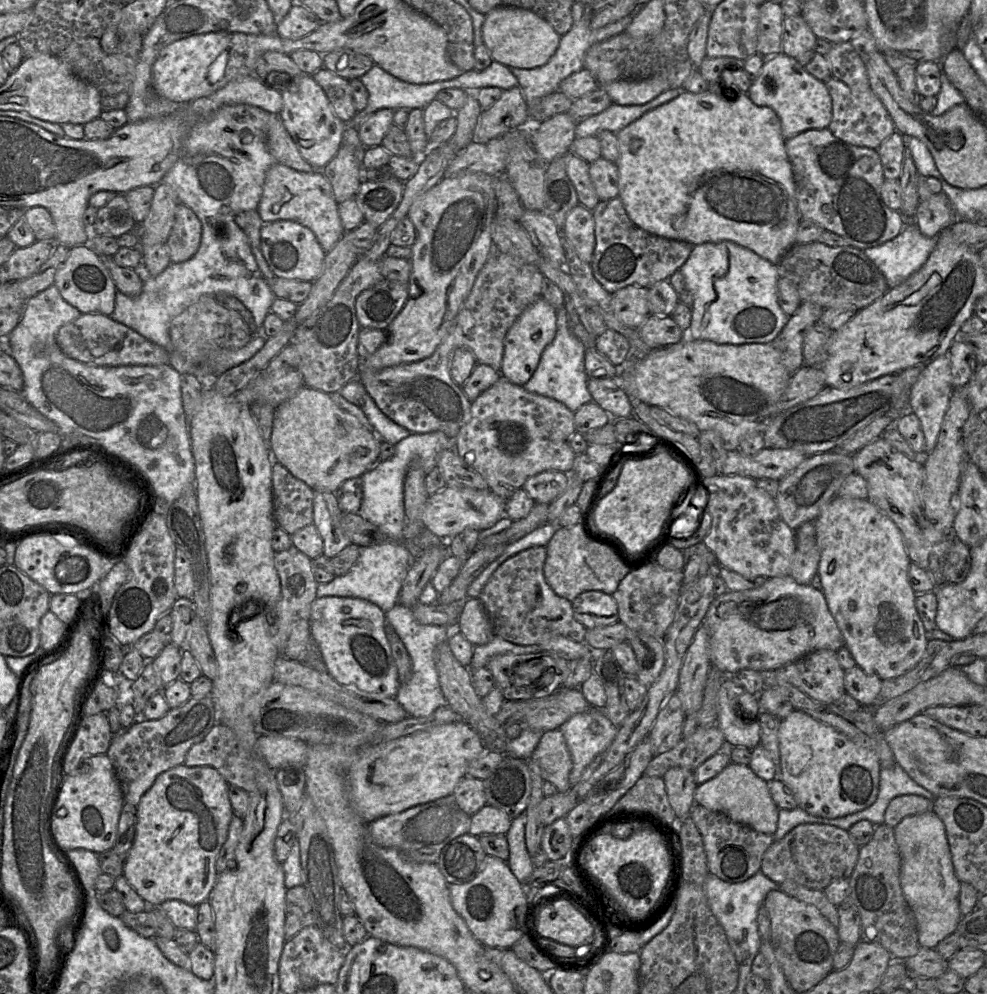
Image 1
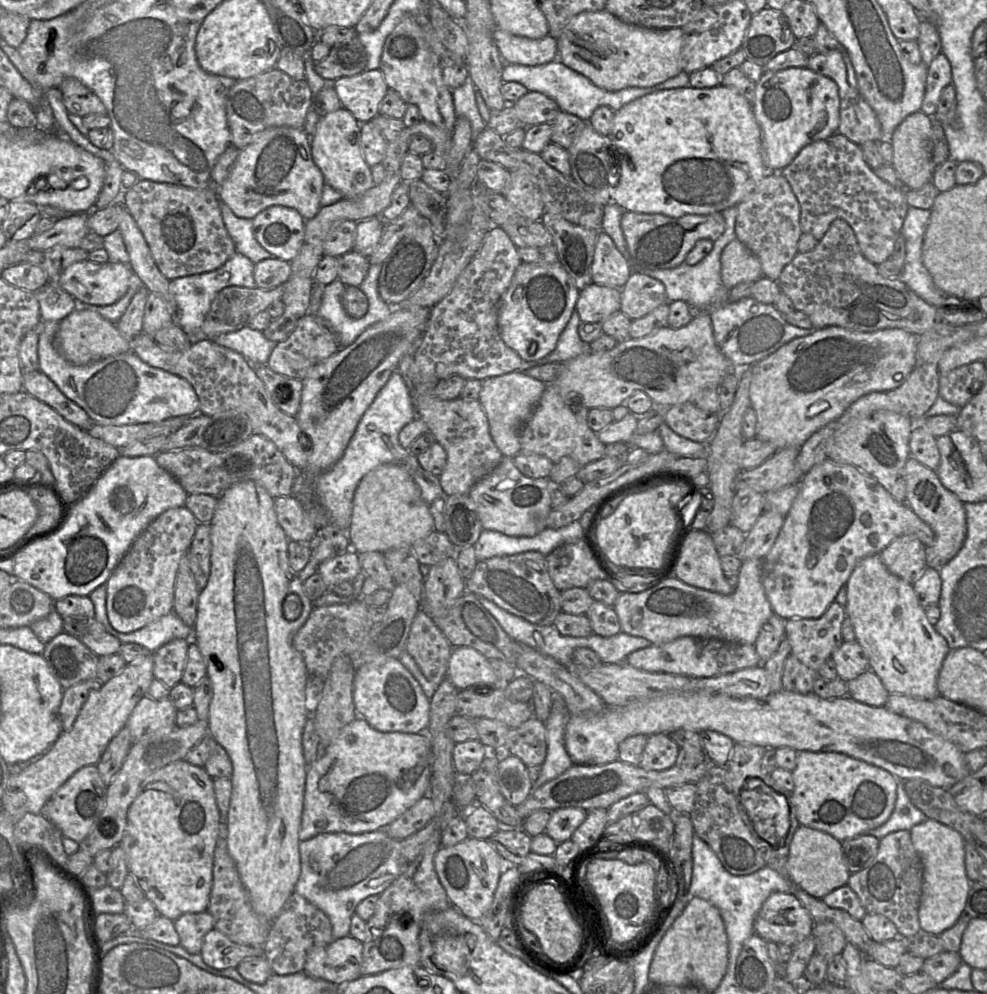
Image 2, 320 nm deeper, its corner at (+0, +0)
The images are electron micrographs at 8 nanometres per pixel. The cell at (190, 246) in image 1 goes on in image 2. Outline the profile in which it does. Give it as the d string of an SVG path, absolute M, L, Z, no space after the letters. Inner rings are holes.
M139 179L120 199L140 229L159 271L170 281L214 271L237 252L224 225L214 186L194 189Z

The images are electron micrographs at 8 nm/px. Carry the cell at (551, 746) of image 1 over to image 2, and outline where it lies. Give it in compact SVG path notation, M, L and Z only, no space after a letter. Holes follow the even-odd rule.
M536 717L508 732L505 752L519 757L527 766L542 766L547 750L546 724Z

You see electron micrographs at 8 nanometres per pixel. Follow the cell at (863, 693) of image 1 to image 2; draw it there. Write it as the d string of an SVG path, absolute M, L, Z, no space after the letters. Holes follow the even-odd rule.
M843 641L831 657L838 677L846 682L870 669L867 654L857 641Z

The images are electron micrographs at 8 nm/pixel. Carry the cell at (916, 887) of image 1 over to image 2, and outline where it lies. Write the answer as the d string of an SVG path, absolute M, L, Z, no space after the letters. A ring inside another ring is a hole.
M933 819L913 826L910 835L923 864L922 895L918 910L920 928L939 936L956 923L966 904L971 882L965 870L965 841L959 832Z

